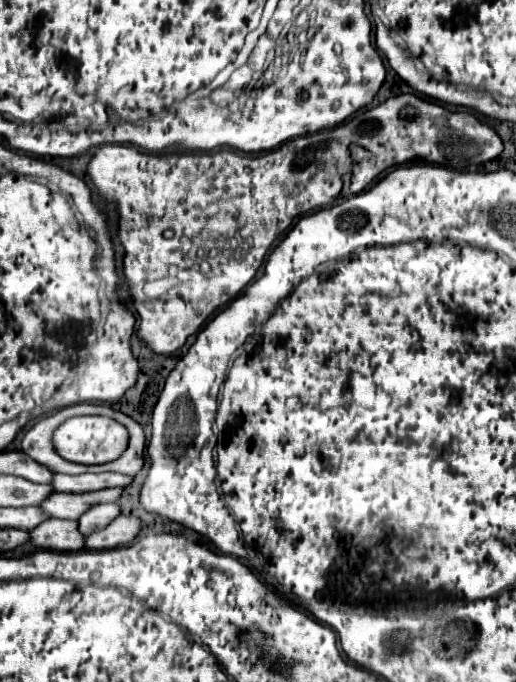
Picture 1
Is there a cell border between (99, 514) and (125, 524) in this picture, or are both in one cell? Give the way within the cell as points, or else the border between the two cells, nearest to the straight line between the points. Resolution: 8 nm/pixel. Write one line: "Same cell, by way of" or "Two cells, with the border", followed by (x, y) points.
Two cells, with the border (86, 536), (87, 534), (93, 533), (95, 530), (106, 528), (112, 521), (114, 521), (116, 517), (119, 517), (121, 514)

